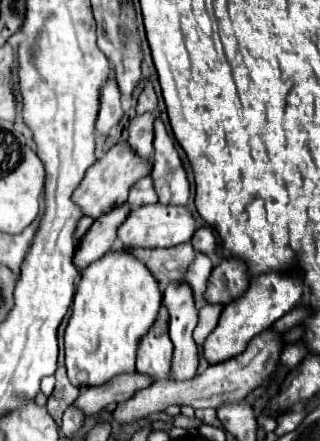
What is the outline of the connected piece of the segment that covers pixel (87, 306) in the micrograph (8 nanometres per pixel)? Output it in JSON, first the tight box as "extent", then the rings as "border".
{"extent":[64,248,162,386],"border":[[[128,248],[110,250],[100,260],[92,262],[84,272],[76,286],[74,304],[72,304],[72,318],[68,322],[64,342],[66,342],[66,368],[68,378],[74,386],[100,386],[122,372],[134,372],[136,350],[140,338],[150,330],[152,322],[158,316],[162,306],[162,292],[158,280],[152,272],[132,254]]]}

